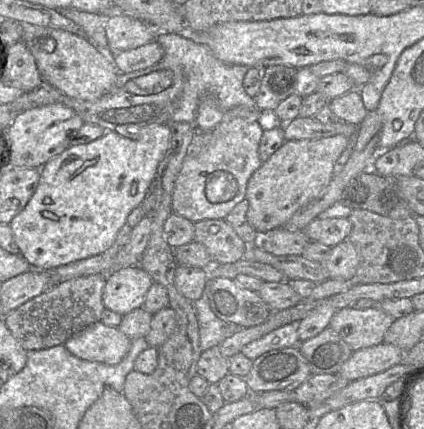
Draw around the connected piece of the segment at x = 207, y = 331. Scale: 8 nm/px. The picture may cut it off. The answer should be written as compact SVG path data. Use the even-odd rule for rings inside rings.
M207 287L204 289L201 298L193 303L198 320L202 351L218 346L224 339L233 335L237 330L243 329L233 323L224 322L213 313L207 296Z

